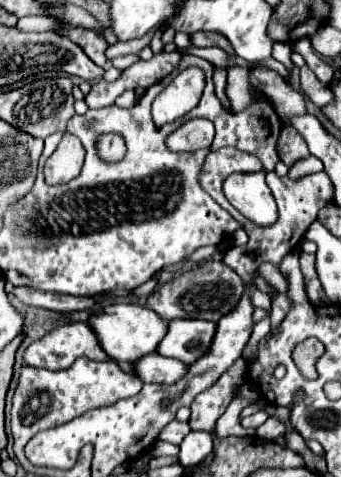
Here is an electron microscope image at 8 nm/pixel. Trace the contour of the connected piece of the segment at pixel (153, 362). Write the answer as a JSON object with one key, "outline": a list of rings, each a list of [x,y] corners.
{"outline":[[[146,354],[132,366],[134,366],[134,376],[138,376],[142,384],[152,384],[152,382],[172,384],[186,374],[186,364],[160,354]]]}

